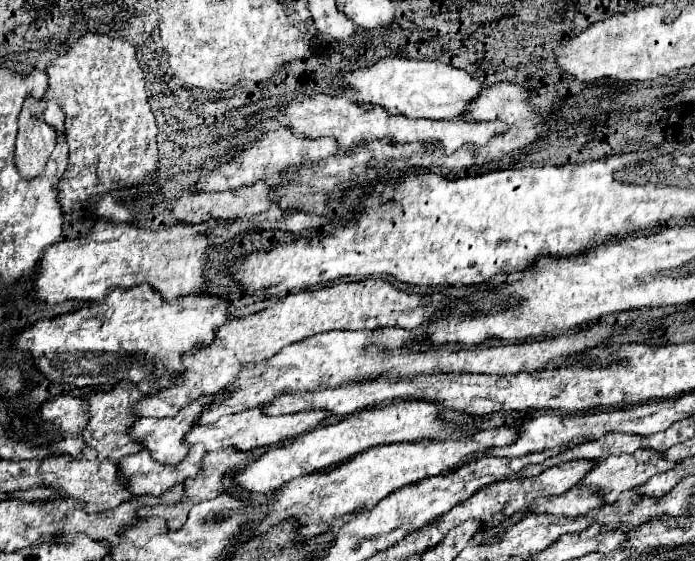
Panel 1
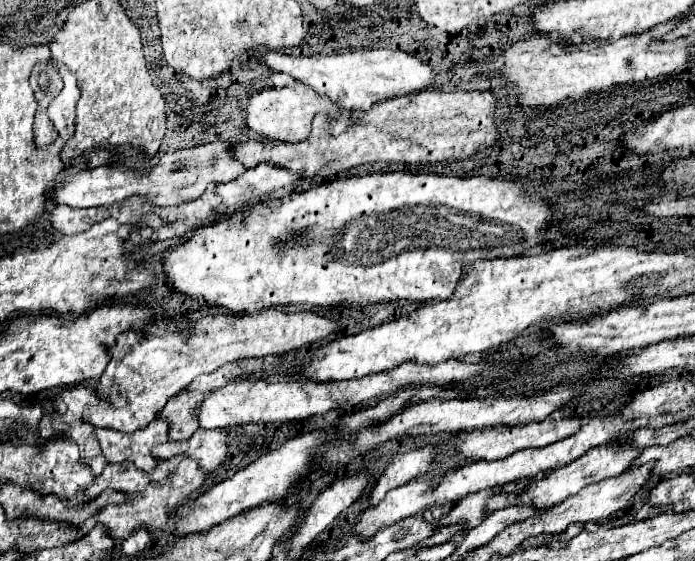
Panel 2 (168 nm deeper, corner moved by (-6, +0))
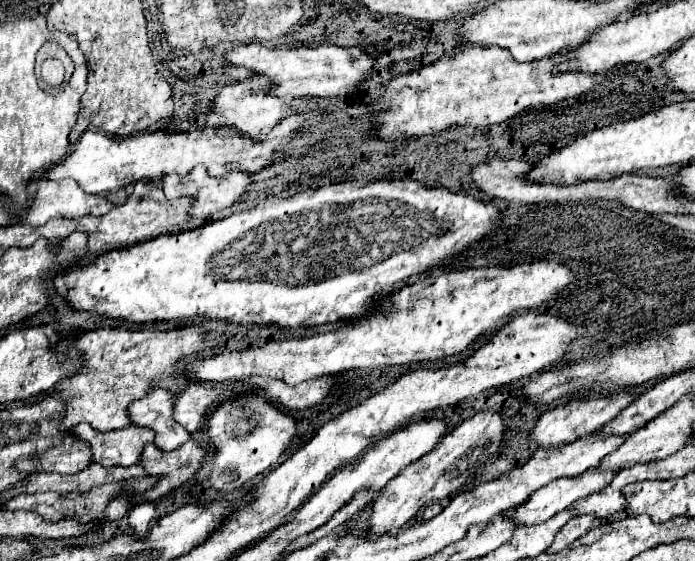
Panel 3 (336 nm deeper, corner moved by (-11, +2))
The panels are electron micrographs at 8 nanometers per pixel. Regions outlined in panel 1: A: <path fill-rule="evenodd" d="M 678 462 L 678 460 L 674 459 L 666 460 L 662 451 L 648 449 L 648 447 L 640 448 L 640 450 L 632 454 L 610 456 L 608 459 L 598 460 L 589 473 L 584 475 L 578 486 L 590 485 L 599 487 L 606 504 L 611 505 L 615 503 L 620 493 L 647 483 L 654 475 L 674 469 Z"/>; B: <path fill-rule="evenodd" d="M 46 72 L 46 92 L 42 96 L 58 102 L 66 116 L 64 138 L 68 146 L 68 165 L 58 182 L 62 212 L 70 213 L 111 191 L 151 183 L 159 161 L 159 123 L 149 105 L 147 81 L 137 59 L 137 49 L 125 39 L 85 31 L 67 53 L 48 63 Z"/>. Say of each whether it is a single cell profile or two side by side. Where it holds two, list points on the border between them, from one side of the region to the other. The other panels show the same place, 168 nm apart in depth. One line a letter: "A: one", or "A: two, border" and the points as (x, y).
A: one
B: one

